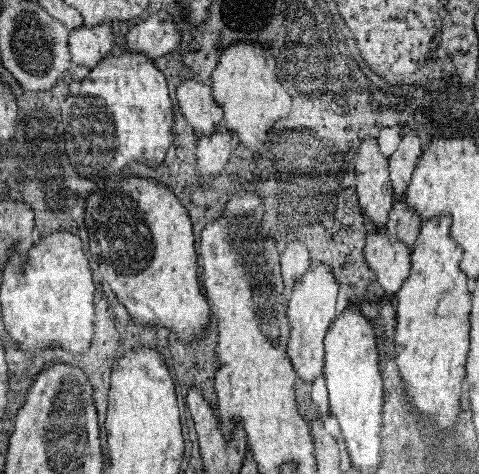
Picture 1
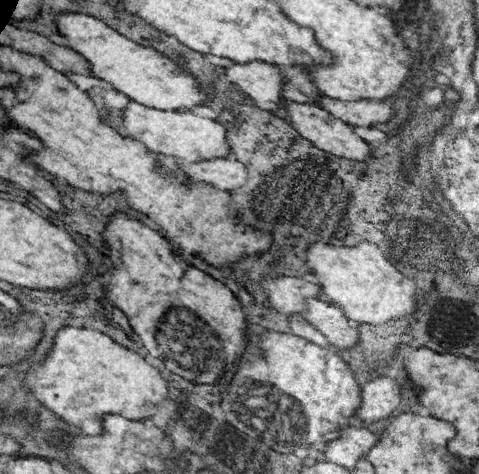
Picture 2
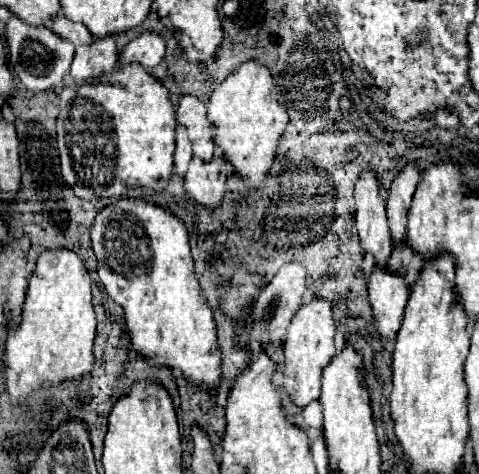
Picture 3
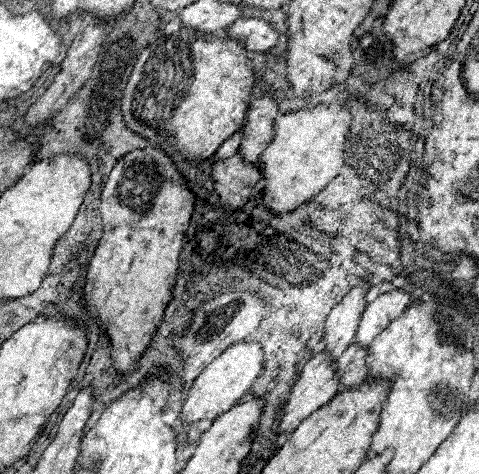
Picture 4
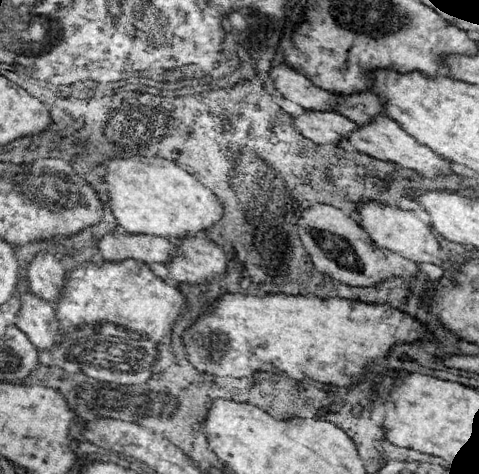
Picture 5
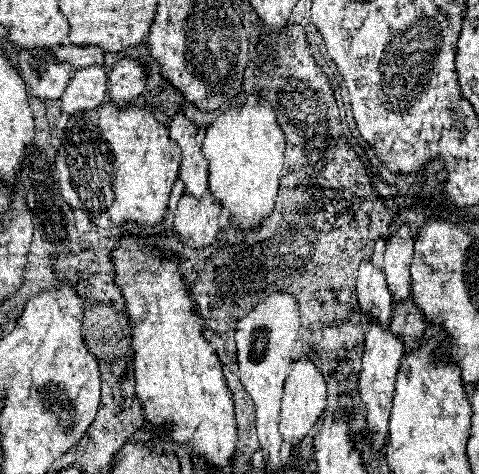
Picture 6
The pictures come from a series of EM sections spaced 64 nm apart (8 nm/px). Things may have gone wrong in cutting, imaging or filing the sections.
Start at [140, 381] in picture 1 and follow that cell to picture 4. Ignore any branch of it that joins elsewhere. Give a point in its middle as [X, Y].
[36, 367]

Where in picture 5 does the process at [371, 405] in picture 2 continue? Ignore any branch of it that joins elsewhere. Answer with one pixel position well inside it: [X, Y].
[46, 276]

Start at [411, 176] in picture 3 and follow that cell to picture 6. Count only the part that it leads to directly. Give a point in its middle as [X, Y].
[398, 258]

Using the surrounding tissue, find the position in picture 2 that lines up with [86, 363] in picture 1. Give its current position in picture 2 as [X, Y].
[61, 327]

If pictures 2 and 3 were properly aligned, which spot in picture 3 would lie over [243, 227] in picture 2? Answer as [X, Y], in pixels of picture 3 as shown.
[251, 237]

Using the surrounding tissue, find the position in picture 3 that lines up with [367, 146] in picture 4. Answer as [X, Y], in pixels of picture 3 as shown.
[295, 91]

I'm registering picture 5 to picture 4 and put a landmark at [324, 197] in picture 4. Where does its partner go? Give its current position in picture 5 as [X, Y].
[183, 162]

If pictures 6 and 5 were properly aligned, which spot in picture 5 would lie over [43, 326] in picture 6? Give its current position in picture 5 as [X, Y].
[250, 452]

